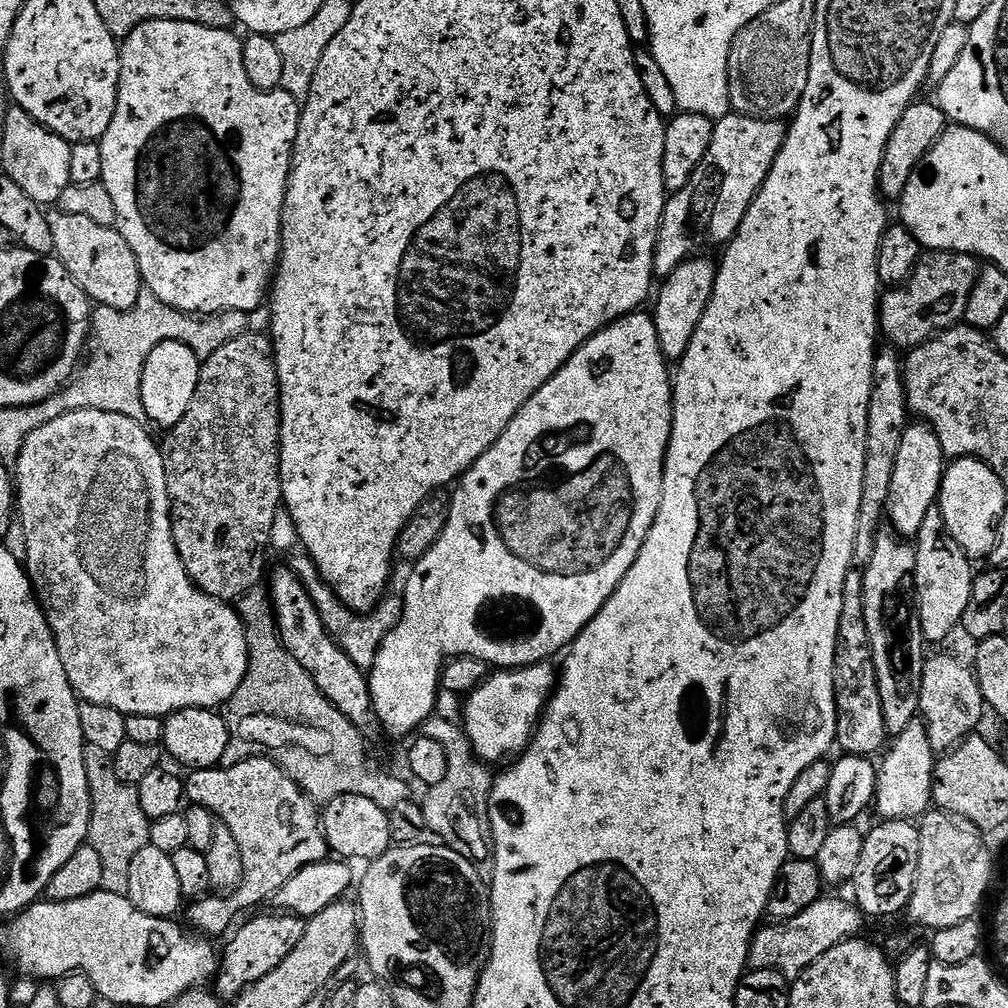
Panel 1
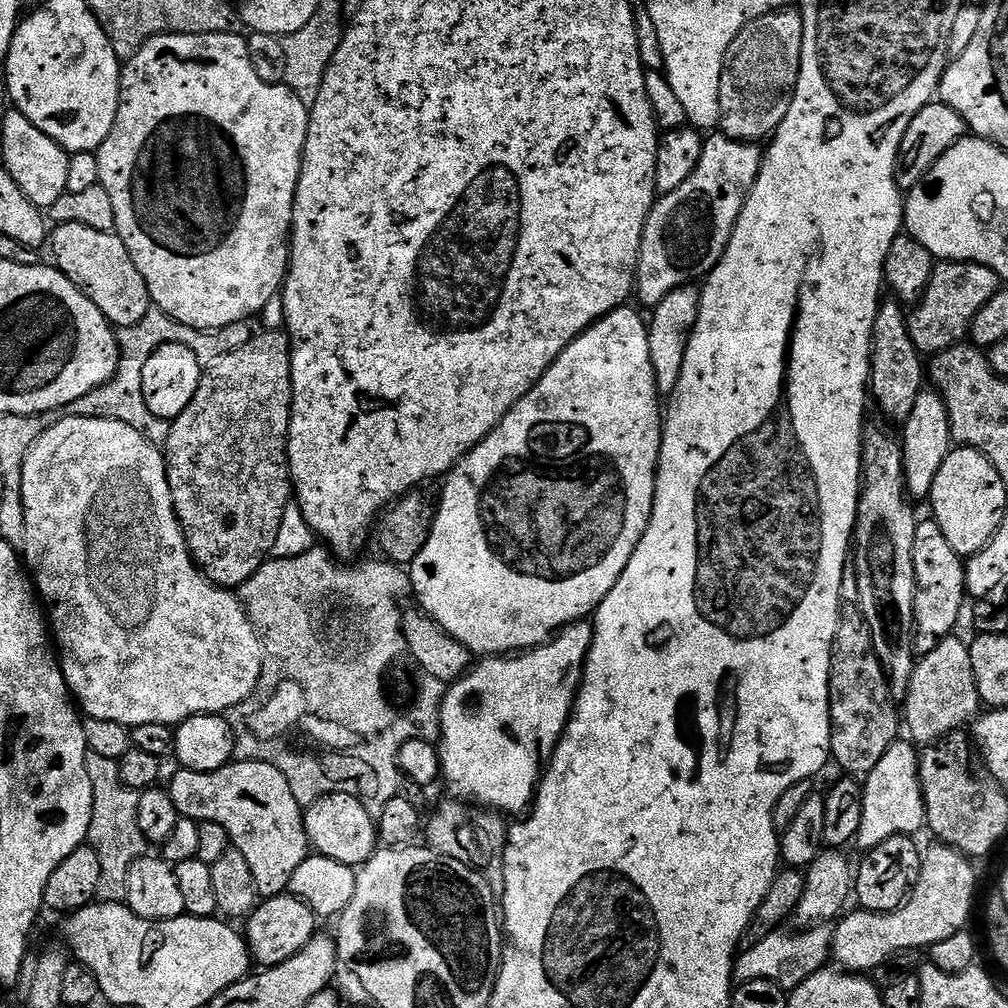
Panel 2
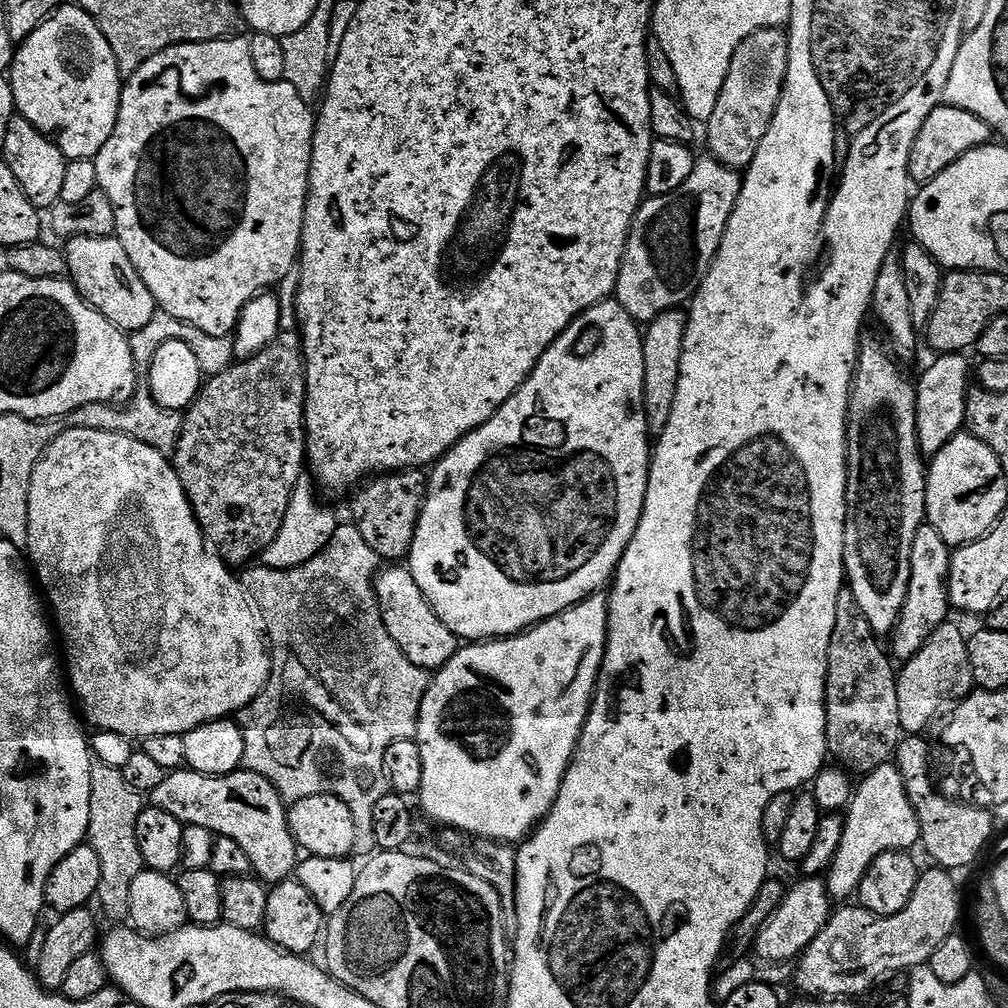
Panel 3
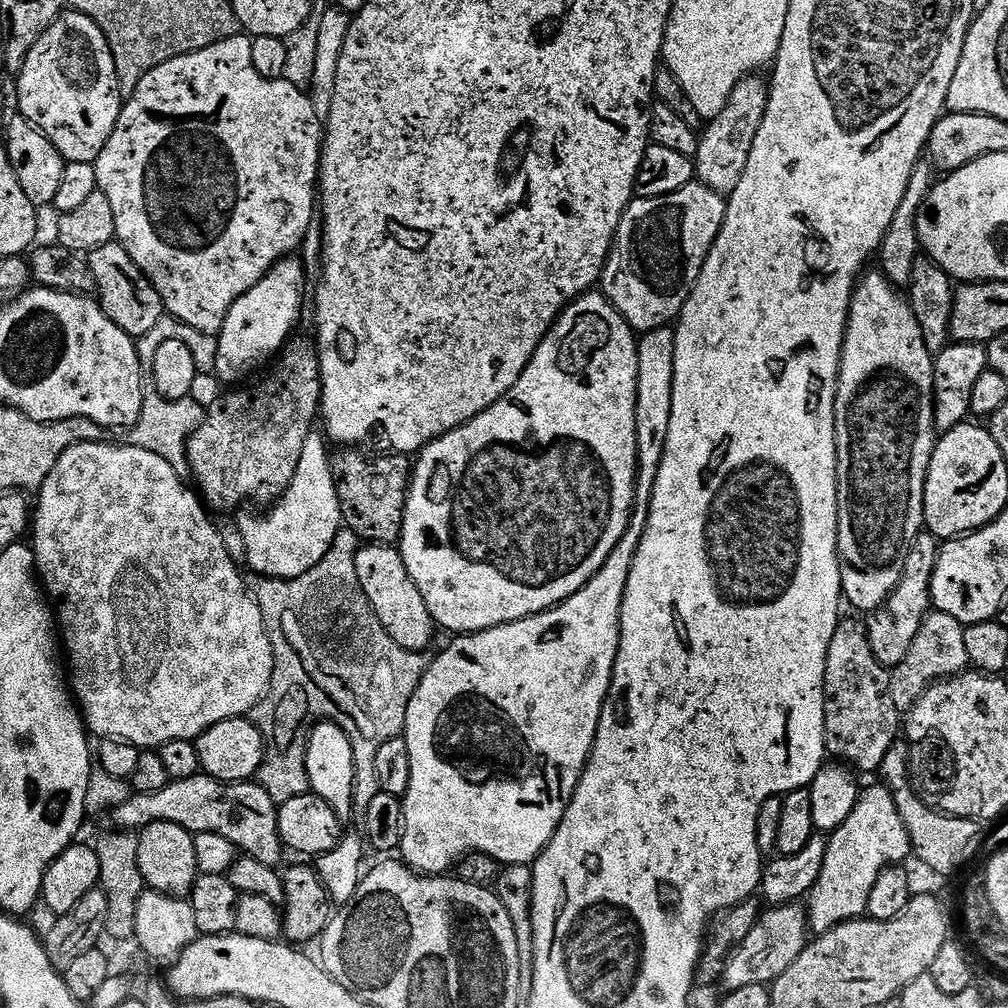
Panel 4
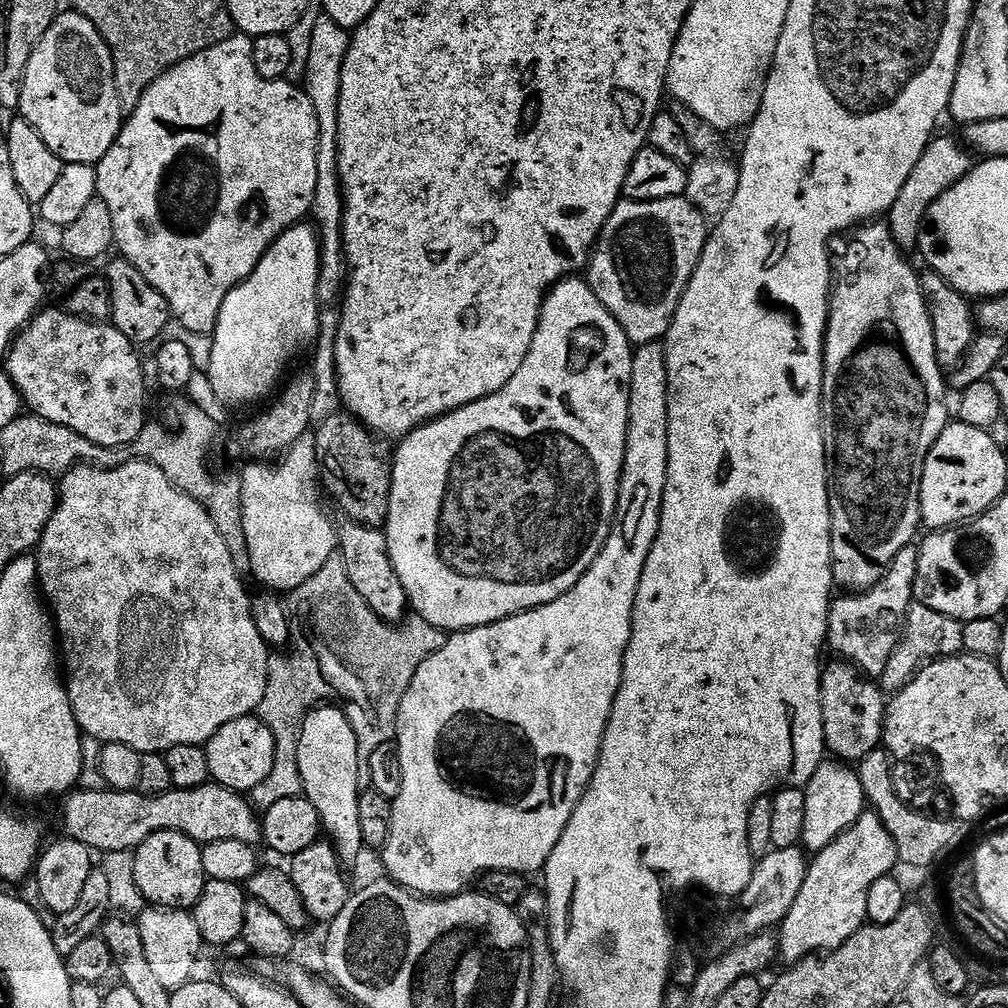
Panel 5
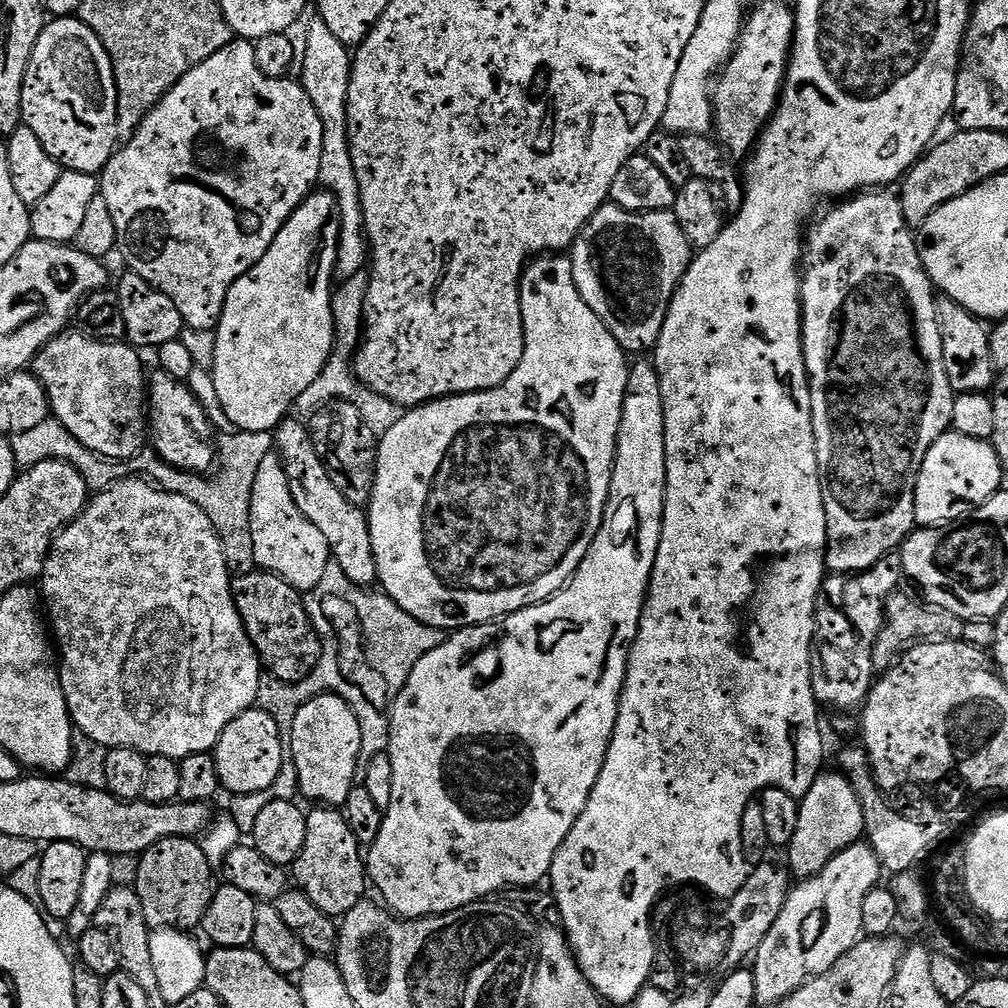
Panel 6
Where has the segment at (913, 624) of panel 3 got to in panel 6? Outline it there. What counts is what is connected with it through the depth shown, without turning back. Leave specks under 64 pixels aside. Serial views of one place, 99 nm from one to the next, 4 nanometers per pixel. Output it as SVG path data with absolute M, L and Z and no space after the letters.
M889 554L882 557L873 568L867 568L865 572L855 574L832 574L825 579L824 584L820 587L820 597L816 599L816 629L814 630L814 638L812 639L812 689L814 690L814 698L816 703L823 706L825 709L837 708L835 711L840 714L847 713L848 708L859 709L864 703L864 699L868 697L868 692L874 683L874 677L877 675L874 670L874 646L878 634L884 625L884 608L888 604L888 599L893 592L901 587L900 580L904 576L904 567L900 561L899 555Z

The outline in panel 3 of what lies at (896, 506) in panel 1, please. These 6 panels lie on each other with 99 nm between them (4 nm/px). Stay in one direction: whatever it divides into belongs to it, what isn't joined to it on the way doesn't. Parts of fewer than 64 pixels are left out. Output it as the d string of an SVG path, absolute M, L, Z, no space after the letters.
M959 352L937 355L936 361L921 374L920 380L915 381L918 446L921 456L925 458L938 455L942 446L946 446L946 442L950 442L965 431L968 393L970 381L974 376L974 368L971 363L968 365L968 358Z

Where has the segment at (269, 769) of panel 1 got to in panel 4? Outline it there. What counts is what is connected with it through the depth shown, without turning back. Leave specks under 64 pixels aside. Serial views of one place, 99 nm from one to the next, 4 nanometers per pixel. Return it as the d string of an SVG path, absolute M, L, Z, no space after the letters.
M201 774L185 780L173 780L166 790L158 790L158 794L129 795L126 802L111 809L110 816L120 830L139 830L150 826L150 822L174 822L193 834L222 834L222 838L230 838L243 855L276 866L286 855L280 840L277 811L278 805L258 782L221 784L213 776Z

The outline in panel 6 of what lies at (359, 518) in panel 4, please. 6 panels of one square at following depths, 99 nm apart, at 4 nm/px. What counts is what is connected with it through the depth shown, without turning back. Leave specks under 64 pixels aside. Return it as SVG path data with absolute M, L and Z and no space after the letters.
M343 399L323 405L309 418L306 427L331 482L352 505L365 507L372 499L373 484L376 481L379 437L362 418L354 403Z

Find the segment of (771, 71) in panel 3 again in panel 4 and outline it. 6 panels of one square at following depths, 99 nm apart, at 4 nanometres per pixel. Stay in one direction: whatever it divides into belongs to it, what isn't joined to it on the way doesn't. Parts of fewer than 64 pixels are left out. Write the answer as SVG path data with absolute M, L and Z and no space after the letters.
M753 74L739 84L726 104L726 110L712 120L707 121L699 137L697 154L694 157L696 166L695 179L710 186L710 190L721 194L730 194L742 182L742 174L750 162L750 146L762 126L762 118L768 105L769 85L760 81L759 75Z

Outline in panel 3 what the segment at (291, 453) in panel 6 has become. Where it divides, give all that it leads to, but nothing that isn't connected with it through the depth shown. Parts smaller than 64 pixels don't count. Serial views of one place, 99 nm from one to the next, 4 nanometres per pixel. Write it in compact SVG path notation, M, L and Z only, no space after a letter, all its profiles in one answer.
M381 567L374 583L386 634L398 642L398 650L402 650L402 654L406 654L414 666L424 668L430 674L439 672L446 662L450 662L450 658L454 658L454 654L462 647L462 641L452 633L450 626L446 626L446 622L442 622L442 618L438 618L438 614L434 614L434 606L430 606L426 594L422 594L418 582L414 582L411 567Z

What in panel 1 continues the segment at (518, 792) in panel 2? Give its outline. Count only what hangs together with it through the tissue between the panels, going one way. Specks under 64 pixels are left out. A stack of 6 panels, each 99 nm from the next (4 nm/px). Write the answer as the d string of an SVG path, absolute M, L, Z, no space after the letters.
M541 662L526 668L496 670L470 693L468 705L465 703L462 708L462 723L464 733L481 760L495 766L499 760L507 761L528 747L536 734L536 725L556 691L558 672L552 666Z

